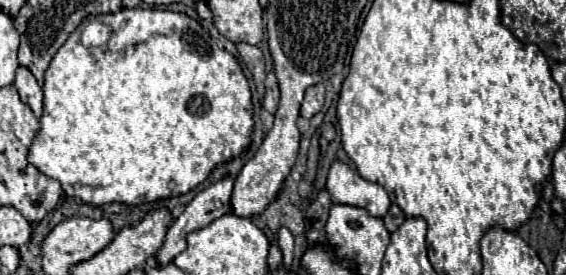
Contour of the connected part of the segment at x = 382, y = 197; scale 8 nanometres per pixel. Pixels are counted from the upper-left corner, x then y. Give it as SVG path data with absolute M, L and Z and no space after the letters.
M334 161L330 165L326 190L332 197L332 203L356 205L366 209L374 217L384 217L390 205L388 193L380 185L362 179L358 171L348 167L344 161Z

